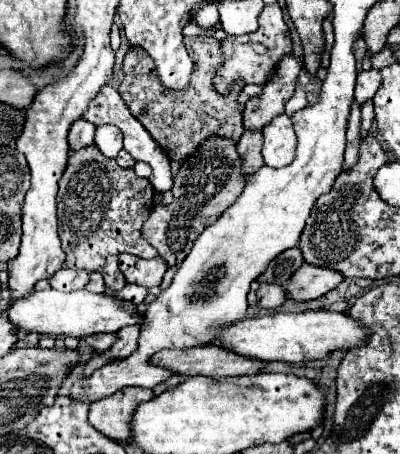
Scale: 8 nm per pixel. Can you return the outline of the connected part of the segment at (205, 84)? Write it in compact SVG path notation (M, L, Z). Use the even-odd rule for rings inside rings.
M207 36L186 37L184 45L194 61L194 77L188 89L184 91L164 89L158 83L150 55L138 47L130 47L126 51L124 77L118 87L132 115L148 129L148 133L160 143L160 147L168 153L168 157L176 161L184 161L184 157L194 153L198 143L206 139L208 135L226 135L238 141L240 133L244 131L242 111L238 109L238 95L242 93L244 83L238 81L238 85L228 89L226 95L220 95L218 89L214 87L216 69L224 63L220 41Z

